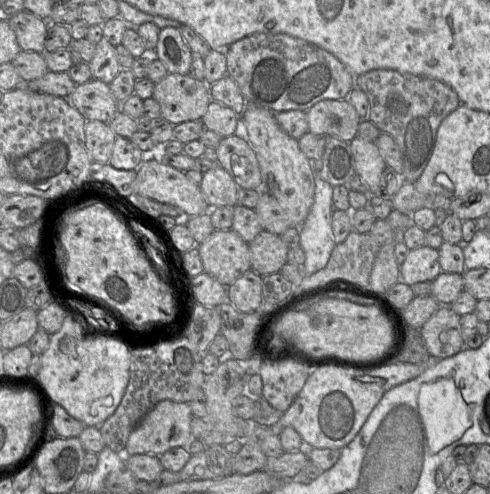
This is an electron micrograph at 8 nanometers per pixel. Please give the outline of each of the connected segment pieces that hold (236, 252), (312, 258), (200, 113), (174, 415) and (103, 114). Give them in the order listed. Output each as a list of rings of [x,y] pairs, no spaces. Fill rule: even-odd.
[[[215,230],[198,245],[198,251],[204,272],[225,286],[251,270],[248,243],[233,230]]]
[[[315,175],[314,202],[300,229],[300,247],[305,253],[304,276],[323,269],[335,247],[331,227],[333,186]]]
[[[168,73],[157,83],[152,97],[160,106],[161,118],[173,125],[201,120],[212,101],[211,87],[205,80],[176,73]]]
[[[162,400],[153,406],[145,416],[139,421],[130,433],[124,456],[135,454],[161,455],[168,449],[183,447],[186,443],[191,443],[196,437],[191,432],[191,420],[193,414],[186,402],[176,402],[172,400]]]
[[[96,79],[77,85],[68,100],[87,121],[97,120],[107,124],[121,105],[114,98],[110,86]]]

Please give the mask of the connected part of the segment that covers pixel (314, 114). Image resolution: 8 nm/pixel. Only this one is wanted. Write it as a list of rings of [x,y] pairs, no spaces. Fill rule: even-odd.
[[[325,99],[306,111],[309,131],[318,136],[332,136],[351,142],[361,122],[357,111],[348,99]]]

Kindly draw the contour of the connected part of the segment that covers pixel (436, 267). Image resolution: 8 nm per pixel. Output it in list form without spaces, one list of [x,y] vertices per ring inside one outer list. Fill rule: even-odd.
[[[426,245],[410,250],[399,267],[400,280],[410,286],[433,281],[442,272],[438,250]]]

